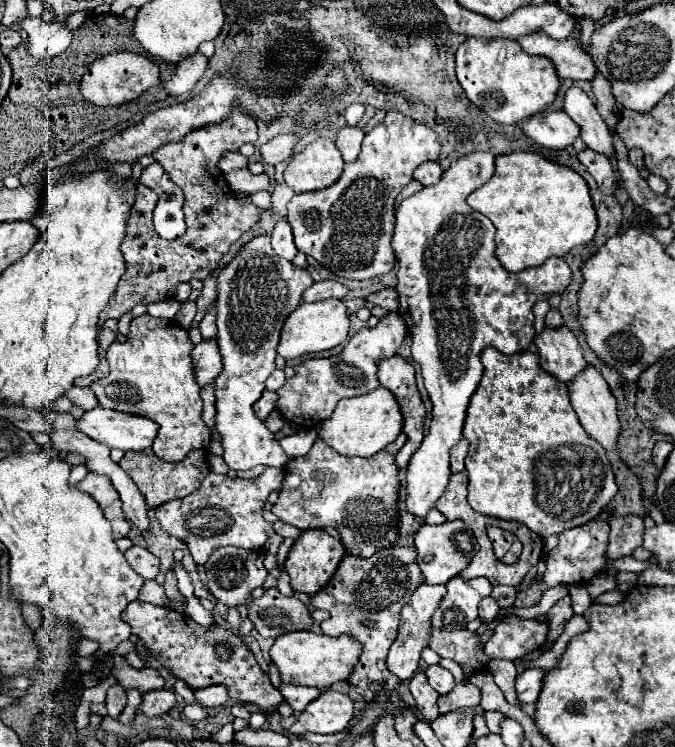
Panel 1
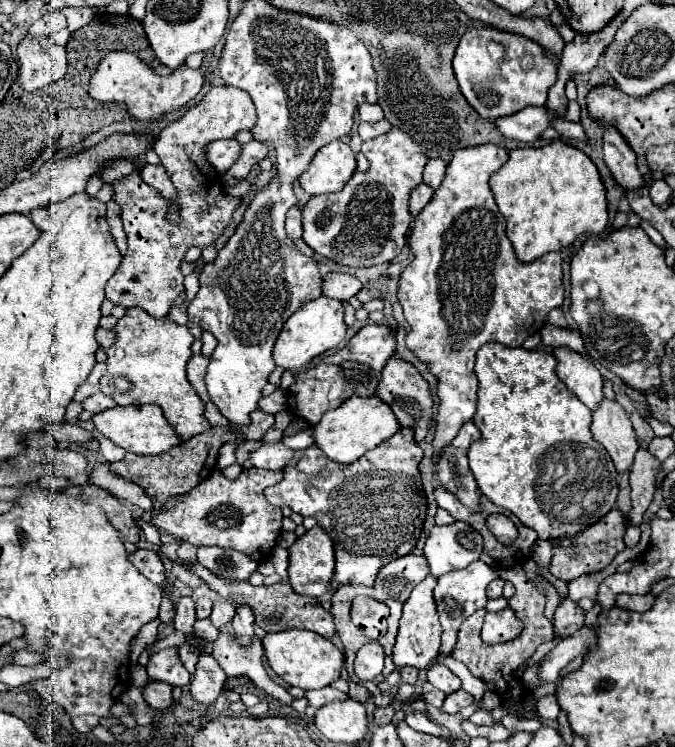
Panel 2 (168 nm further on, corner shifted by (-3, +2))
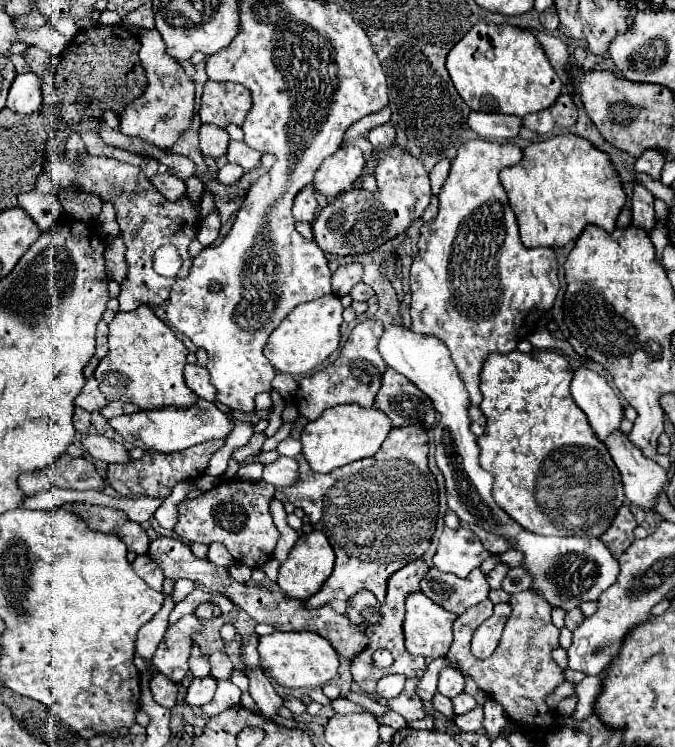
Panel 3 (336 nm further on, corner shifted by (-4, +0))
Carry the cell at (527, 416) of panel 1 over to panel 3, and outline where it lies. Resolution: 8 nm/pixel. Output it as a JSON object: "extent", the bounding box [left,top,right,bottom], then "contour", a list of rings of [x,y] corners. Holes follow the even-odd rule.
{"extent":[477,350,625,536],"contour":[[[519,350],[509,352],[509,354],[489,354],[485,358],[483,370],[481,370],[481,394],[483,394],[483,402],[481,402],[481,412],[487,418],[487,426],[485,426],[485,436],[477,438],[477,444],[481,448],[481,456],[479,462],[483,464],[483,468],[493,474],[495,482],[493,482],[493,498],[495,502],[515,520],[519,522],[525,530],[539,534],[539,536],[601,536],[613,522],[617,510],[621,508],[625,494],[623,494],[623,486],[621,486],[621,476],[619,470],[615,466],[615,462],[611,460],[607,448],[603,442],[599,442],[599,438],[595,438],[595,432],[591,430],[587,416],[583,414],[581,408],[575,406],[575,402],[571,400],[569,394],[569,384],[573,378],[573,368],[569,366],[569,362],[559,354],[559,352],[545,352],[545,350],[533,350],[529,354],[523,354]]]}

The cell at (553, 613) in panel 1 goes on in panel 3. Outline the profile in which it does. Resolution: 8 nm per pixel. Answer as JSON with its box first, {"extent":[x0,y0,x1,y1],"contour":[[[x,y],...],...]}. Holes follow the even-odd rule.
{"extent":[565,608,583,630],"contour":[[[575,608],[575,610],[569,610],[567,612],[567,616],[565,616],[565,626],[569,628],[569,630],[575,630],[581,622],[583,622],[583,612],[579,610],[579,608]]]}

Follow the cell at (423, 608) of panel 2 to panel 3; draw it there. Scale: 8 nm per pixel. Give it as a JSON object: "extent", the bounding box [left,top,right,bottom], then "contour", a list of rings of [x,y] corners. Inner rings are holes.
{"extent":[403,590,455,660],"contour":[[[421,590],[411,592],[405,602],[405,620],[403,620],[403,632],[405,632],[405,646],[409,654],[423,656],[427,660],[441,658],[449,652],[449,646],[453,642],[453,632],[451,626],[455,622],[455,614],[443,610],[441,606],[435,606],[433,600],[429,600]]]}

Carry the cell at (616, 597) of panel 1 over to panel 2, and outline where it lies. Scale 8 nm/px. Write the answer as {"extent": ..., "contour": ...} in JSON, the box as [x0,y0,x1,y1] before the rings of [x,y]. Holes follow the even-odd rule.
{"extent":[616,594,656,612],"contour":[[[622,594],[622,596],[618,596],[616,606],[622,610],[630,610],[630,612],[646,612],[652,608],[654,600],[656,598],[652,594],[648,594],[648,596],[626,596],[626,594]]]}

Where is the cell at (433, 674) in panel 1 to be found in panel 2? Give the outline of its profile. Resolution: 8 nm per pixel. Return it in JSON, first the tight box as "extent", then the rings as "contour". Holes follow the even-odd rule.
{"extent":[426,662,460,694],"contour":[[[438,662],[428,666],[426,676],[428,676],[428,682],[434,688],[438,688],[438,690],[442,690],[446,694],[452,694],[452,692],[460,690],[460,678],[450,668],[446,668],[446,666],[438,664]]]}

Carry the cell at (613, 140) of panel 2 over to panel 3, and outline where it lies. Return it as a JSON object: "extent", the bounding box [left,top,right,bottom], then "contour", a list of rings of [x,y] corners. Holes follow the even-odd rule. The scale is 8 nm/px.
{"extent":[631,180,655,230],"contour":[[[635,180],[633,186],[633,196],[631,196],[631,212],[633,212],[633,224],[643,228],[643,230],[651,230],[655,224],[655,210],[653,210],[653,194]]]}

